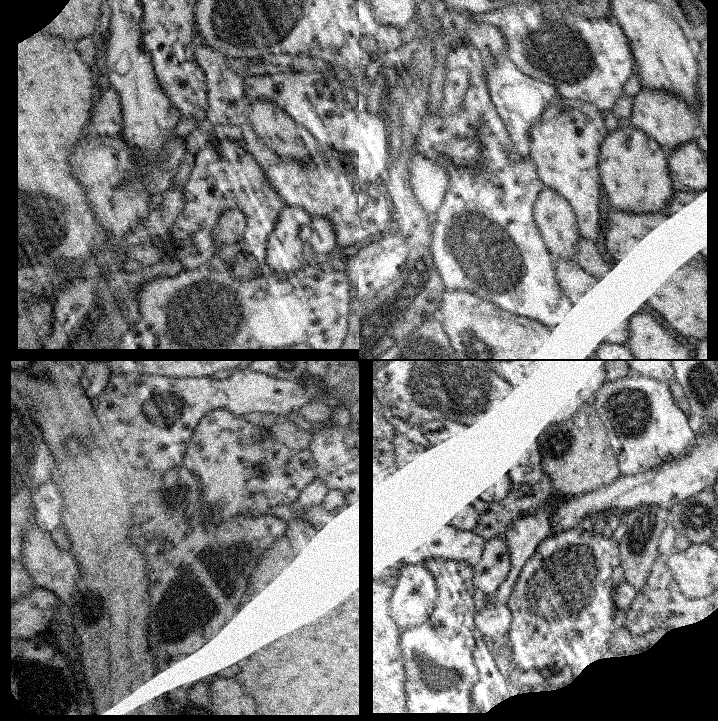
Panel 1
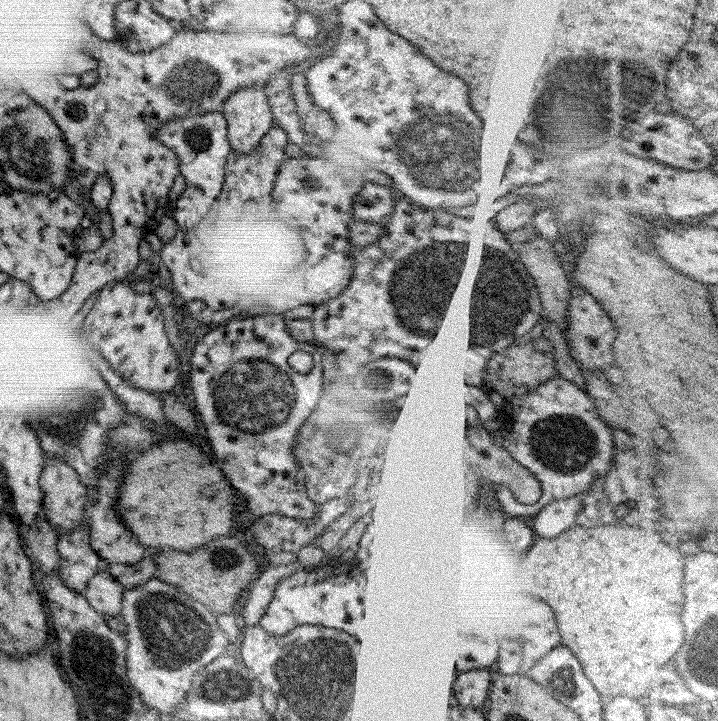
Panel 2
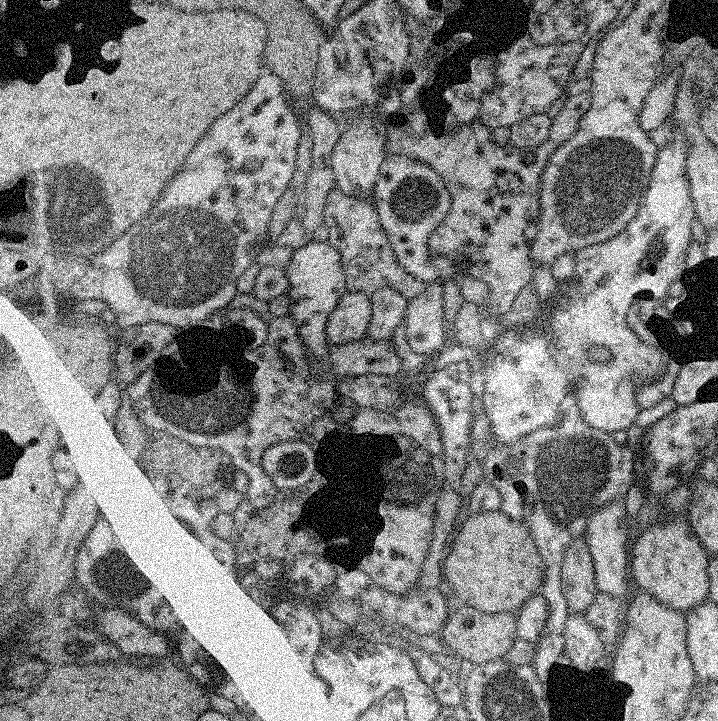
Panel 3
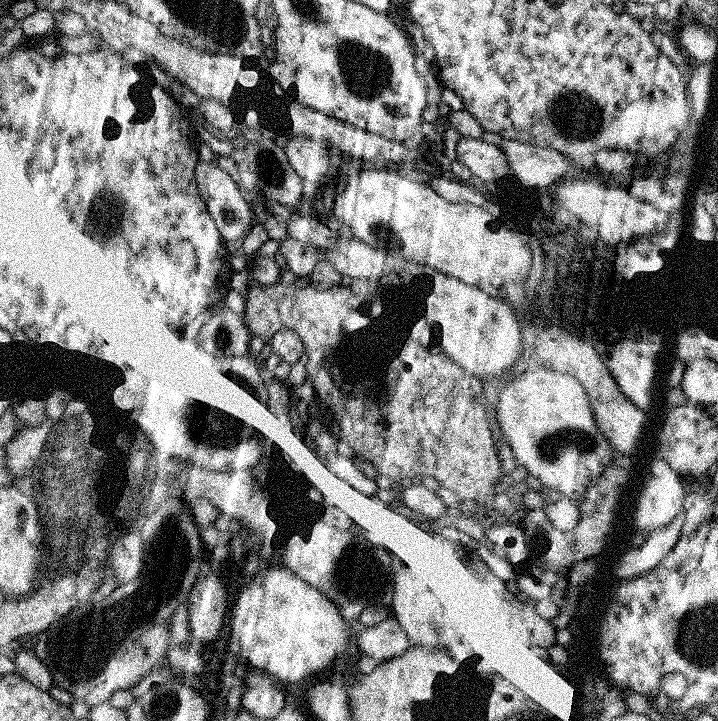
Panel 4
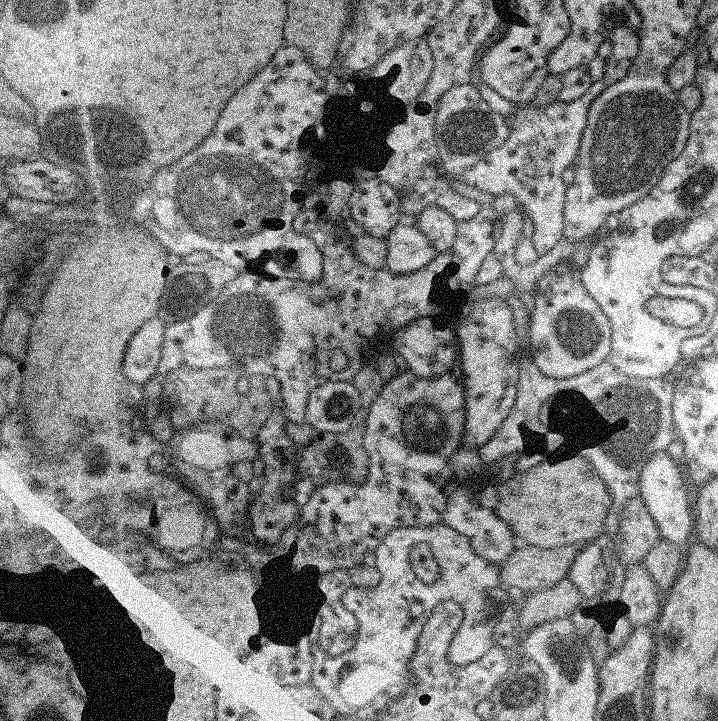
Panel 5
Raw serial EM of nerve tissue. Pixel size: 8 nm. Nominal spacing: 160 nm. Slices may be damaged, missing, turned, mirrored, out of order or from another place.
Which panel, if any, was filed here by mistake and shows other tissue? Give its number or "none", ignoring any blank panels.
4

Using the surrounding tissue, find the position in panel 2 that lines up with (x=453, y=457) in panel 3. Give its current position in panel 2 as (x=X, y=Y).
(x=195, y=391)

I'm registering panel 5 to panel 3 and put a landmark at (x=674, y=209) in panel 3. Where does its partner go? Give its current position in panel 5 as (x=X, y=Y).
(x=709, y=169)

